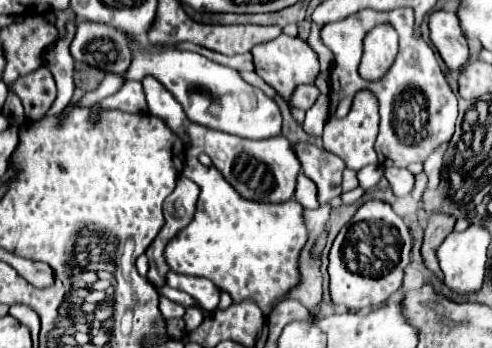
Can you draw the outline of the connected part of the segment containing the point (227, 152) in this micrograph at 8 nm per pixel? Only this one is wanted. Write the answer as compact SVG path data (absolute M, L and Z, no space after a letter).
M146 77L142 81L144 93L146 93L146 103L148 103L148 113L160 117L170 125L170 129L176 135L182 135L182 141L188 147L190 155L200 155L206 153L210 155L212 163L216 169L224 175L224 179L238 191L240 197L260 201L260 203L284 203L292 199L294 189L296 189L296 177L302 169L292 143L278 135L272 139L262 139L262 141L252 141L252 139L242 139L234 137L230 133L206 129L202 125L196 125L186 119L180 103L164 89L154 77Z

